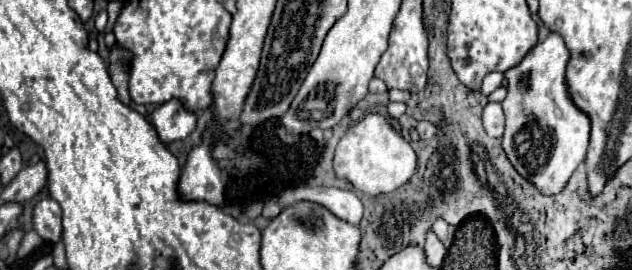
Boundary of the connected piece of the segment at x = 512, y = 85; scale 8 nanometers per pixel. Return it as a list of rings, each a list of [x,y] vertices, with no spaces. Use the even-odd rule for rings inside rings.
[[[550,32],[548,38],[536,44],[518,66],[506,72],[508,96],[502,102],[506,114],[502,148],[516,172],[530,180],[544,196],[554,196],[564,190],[572,172],[584,162],[590,140],[590,120],[572,104],[564,82],[568,58],[570,54],[564,40]]]

